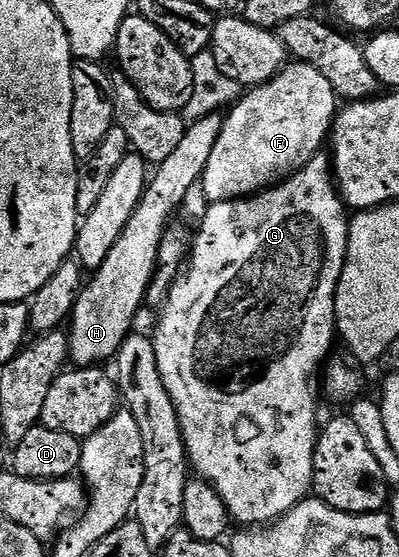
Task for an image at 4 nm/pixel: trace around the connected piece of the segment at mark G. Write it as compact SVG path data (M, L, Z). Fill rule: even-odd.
M324 151L317 153L309 160L299 171L295 171L293 175L284 179L282 182L275 184L269 188L265 188L261 193L255 194L251 197L240 197L231 199L227 203L210 203L207 209L207 216L201 227L197 228L196 235L198 235L198 247L191 248L190 256L188 259L188 266L185 268L184 274L175 280L173 287L170 289L168 298L161 304L162 316L158 319L158 332L152 335L152 340L155 347L156 365L158 366L160 377L164 381L164 385L168 389L168 393L174 402L174 408L178 414L180 421L180 429L184 437L184 445L186 446L186 457L191 468L194 467L201 478L209 480L214 484L214 488L220 493L222 500L226 505L227 516L231 520L234 519L238 525L266 525L275 519L279 519L281 515L287 513L294 508L297 503L301 503L303 499L311 494L314 485L314 445L318 441L318 432L320 428L317 425L316 411L319 407L319 400L314 400L314 374L319 374L320 368L327 362L328 356L326 354L330 351L330 346L333 345L334 339L336 340L336 316L334 314L334 298L338 292L338 282L342 276L344 265L346 264L348 240L350 239L349 227L349 214L348 207L345 200L340 196L339 188L336 184L336 179L333 174L333 166L331 156ZM215 379L222 379L225 385L219 385Z

